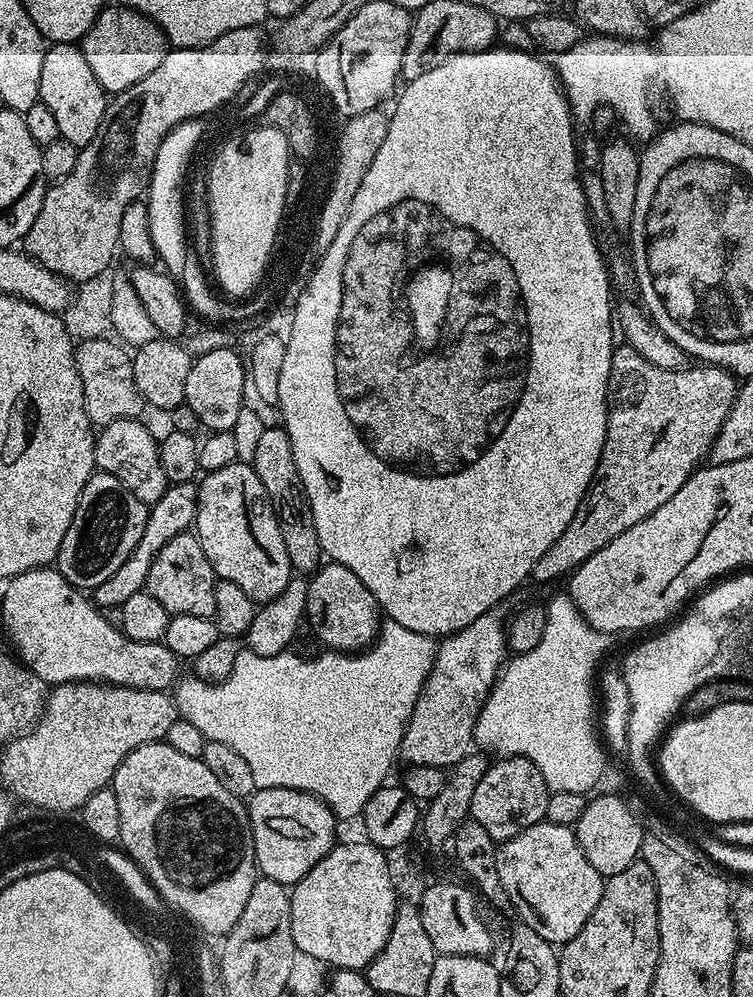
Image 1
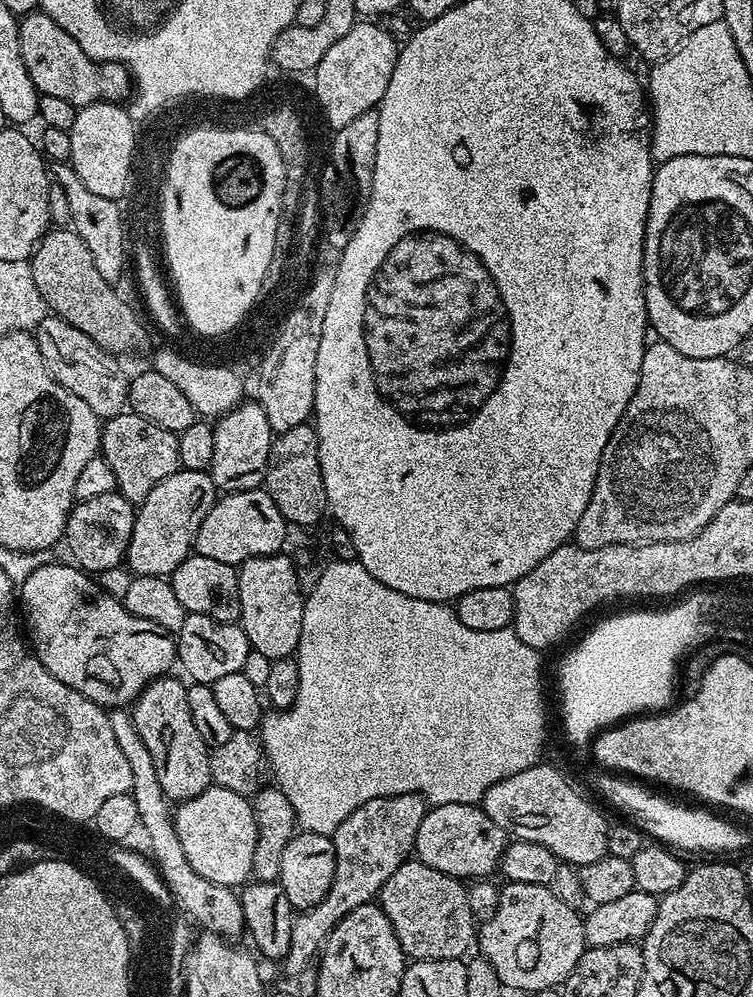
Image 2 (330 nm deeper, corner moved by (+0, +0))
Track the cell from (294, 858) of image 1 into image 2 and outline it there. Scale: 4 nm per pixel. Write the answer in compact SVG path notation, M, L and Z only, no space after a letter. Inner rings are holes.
M209 786L202 794L183 801L175 809L174 819L178 842L182 842L190 866L194 866L202 878L210 878L215 884L240 886L251 877L256 823L249 797L234 794L234 790Z

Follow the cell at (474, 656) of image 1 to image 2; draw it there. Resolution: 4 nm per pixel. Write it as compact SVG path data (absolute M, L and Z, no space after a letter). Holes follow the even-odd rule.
M419 792L374 798L366 802L366 806L358 806L358 810L354 810L354 814L350 814L350 818L332 833L336 873L324 900L295 917L289 952L282 959L283 971L287 975L297 975L317 959L334 926L338 926L350 910L358 910L358 906L371 904L379 897L386 878L413 855L418 826L422 826L422 818L428 809L429 805Z

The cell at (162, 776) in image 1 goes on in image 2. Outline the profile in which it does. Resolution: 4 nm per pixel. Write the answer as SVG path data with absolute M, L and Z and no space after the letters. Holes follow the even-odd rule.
M171 675L161 676L160 679L149 681L145 686L144 691L137 696L130 708L130 715L134 726L138 730L138 738L142 738L142 742L146 744L146 750L150 752L150 759L154 762L154 770L158 770L158 786L162 786L165 796L172 802L183 802L194 798L198 794L202 794L212 784L212 775L210 774L210 758L208 757L210 749L206 746L206 742L202 742L202 737L198 735L198 729L194 727L194 718L190 718L190 702L186 702L187 687L182 683L179 684L176 680L171 680Z

